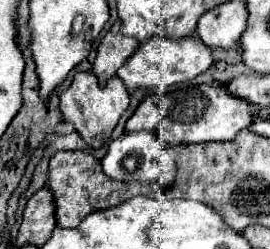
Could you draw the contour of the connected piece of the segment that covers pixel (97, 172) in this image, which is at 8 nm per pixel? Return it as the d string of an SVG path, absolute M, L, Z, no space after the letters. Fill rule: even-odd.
M59 151L49 161L49 189L57 195L57 225L73 229L89 213L115 207L129 197L139 195L143 187L139 183L119 183L109 179L101 169L99 159L87 151Z

